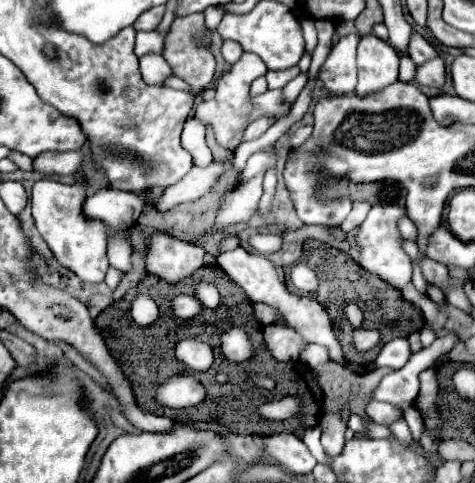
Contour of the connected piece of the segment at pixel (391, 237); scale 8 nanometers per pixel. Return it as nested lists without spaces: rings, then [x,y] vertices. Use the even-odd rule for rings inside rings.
[[[374,205],[366,217],[366,221],[358,227],[356,231],[356,245],[360,247],[358,251],[358,257],[356,257],[356,263],[380,277],[382,281],[386,281],[390,287],[402,291],[404,285],[410,283],[410,277],[412,277],[412,261],[410,257],[400,249],[400,231],[396,227],[398,219],[406,213],[404,207],[398,207],[398,205]]]

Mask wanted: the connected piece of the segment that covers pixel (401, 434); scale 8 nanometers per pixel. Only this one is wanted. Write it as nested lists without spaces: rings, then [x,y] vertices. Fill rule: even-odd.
[[[404,419],[394,421],[392,427],[388,427],[388,429],[392,431],[394,437],[398,437],[398,439],[402,439],[402,441],[410,441],[410,429],[408,429],[408,425],[406,425]]]

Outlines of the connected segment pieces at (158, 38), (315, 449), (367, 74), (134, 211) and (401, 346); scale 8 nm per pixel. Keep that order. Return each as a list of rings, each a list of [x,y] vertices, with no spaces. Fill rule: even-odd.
[[[140,31],[140,33],[136,35],[134,53],[136,53],[138,57],[142,57],[142,55],[146,55],[146,53],[160,53],[160,45],[164,45],[164,37],[166,37],[166,35],[158,33],[158,31],[152,31],[152,33]]]
[[[320,427],[306,429],[302,440],[309,450],[312,451],[312,455],[316,457],[318,463],[328,463],[328,455],[324,453],[324,449],[322,449],[322,445],[320,445],[321,433]]]
[[[374,35],[362,37],[358,43],[358,85],[354,93],[358,97],[368,97],[396,83],[398,65],[400,59],[386,41]]]
[[[102,187],[84,201],[82,211],[86,217],[100,219],[110,227],[130,227],[142,213],[144,205],[156,207],[158,201],[160,201],[160,195],[142,199],[140,195]]]
[[[392,339],[390,343],[386,343],[380,351],[380,355],[376,357],[374,365],[376,367],[392,367],[392,369],[400,369],[406,365],[410,357],[410,347],[406,339]]]

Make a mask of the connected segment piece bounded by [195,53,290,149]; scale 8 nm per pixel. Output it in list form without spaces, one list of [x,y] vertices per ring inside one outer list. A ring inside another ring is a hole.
[[[244,53],[244,57],[234,63],[230,67],[228,73],[224,73],[220,79],[218,79],[218,85],[216,85],[216,97],[209,101],[203,101],[195,112],[196,117],[211,123],[214,127],[214,135],[216,135],[216,141],[222,145],[223,148],[229,149],[233,145],[238,145],[240,139],[242,139],[242,133],[244,129],[248,127],[248,123],[252,123],[254,119],[262,117],[262,115],[268,115],[268,117],[278,117],[282,119],[290,107],[282,103],[282,91],[266,91],[261,95],[250,95],[250,85],[256,77],[262,77],[268,71],[265,63],[260,61],[260,57],[252,55],[252,53]]]

